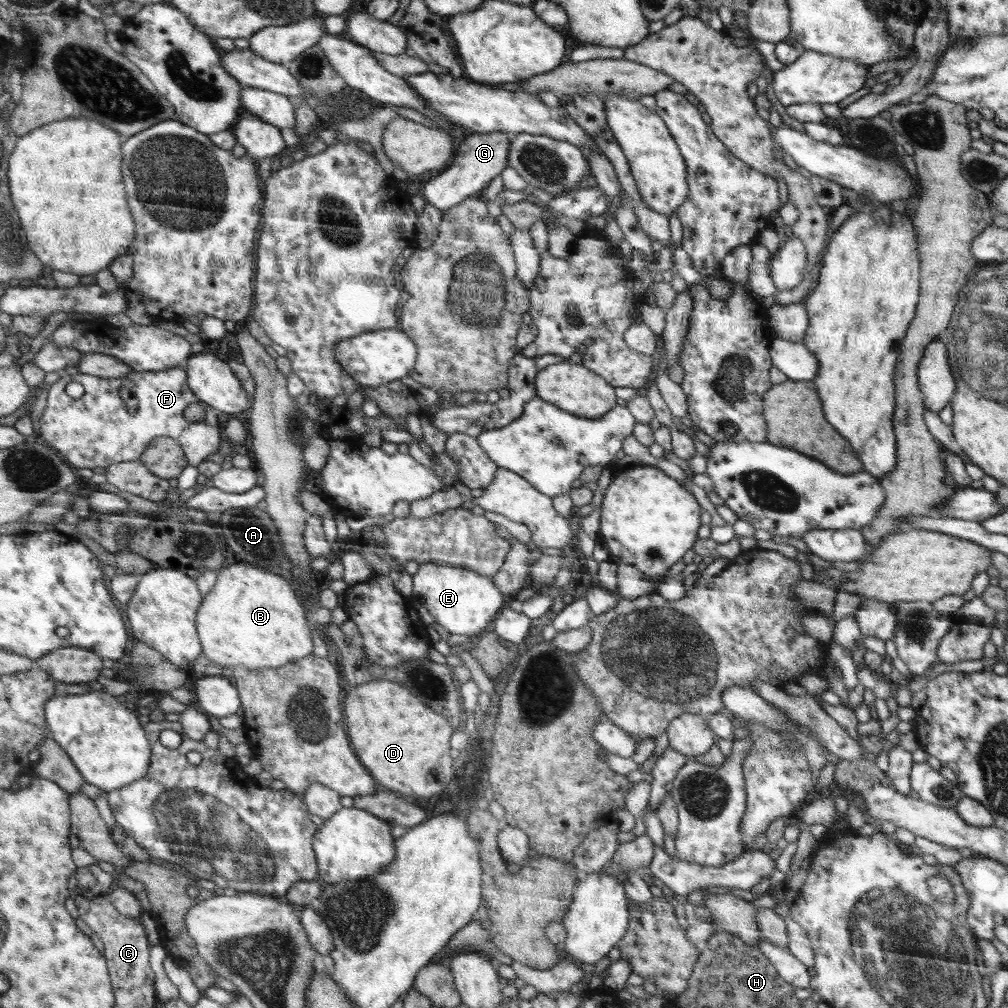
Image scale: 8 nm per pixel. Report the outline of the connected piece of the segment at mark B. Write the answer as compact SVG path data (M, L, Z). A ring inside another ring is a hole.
M234 564L232 568L219 572L216 585L205 596L203 608L200 608L199 634L204 644L204 656L222 668L233 670L238 666L256 670L283 667L308 657L308 654L312 655L314 648L306 612L286 576L250 564Z

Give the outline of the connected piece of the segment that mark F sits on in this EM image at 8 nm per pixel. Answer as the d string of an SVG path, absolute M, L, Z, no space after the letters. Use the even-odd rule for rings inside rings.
M180 366L163 371L136 371L124 378L104 378L79 372L77 375L63 373L59 381L56 381L49 390L47 406L41 418L41 431L50 447L58 449L64 459L68 460L76 468L110 468L114 464L123 462L140 461L152 440L162 436L170 436L180 441L188 455L190 464L198 466L208 456L218 454L222 450L222 426L220 426L220 410L208 404L200 398L189 383L189 374L186 366ZM72 382L80 382L85 387L85 393L80 398L72 398L66 388ZM122 388L130 390L127 400L122 398ZM192 404L200 404L206 411L206 418L202 422L190 422L186 418L186 410Z

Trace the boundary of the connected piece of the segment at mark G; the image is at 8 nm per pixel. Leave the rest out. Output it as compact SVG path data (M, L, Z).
M502 131L473 133L461 140L459 152L456 152L452 164L424 186L423 196L426 196L427 204L432 204L443 214L446 210L463 203L464 198L468 199L468 196L486 188L494 176L498 177L502 170L506 170L511 144L512 135Z

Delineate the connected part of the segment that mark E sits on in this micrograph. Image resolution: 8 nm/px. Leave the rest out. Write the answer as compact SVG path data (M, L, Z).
M426 563L419 565L417 572L412 575L412 581L412 598L422 600L424 608L434 618L434 623L437 622L452 635L479 636L480 630L489 626L490 622L493 622L492 618L504 606L504 592L500 591L500 587L496 585L492 577L475 573L472 569L449 564Z

